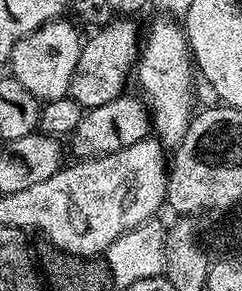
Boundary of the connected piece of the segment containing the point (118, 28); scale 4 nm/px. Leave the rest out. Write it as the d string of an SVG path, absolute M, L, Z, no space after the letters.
M114 18L105 28L95 29L91 33L93 36L89 40L87 37L81 43L78 66L74 66L74 78L70 78L70 86L68 87L68 95L72 97L74 102L78 102L81 108L85 110L97 108L103 106L105 102L110 102L114 98L125 95L124 83L127 80L129 83L142 47L142 32L141 29L140 32L136 29L136 22L132 18Z

